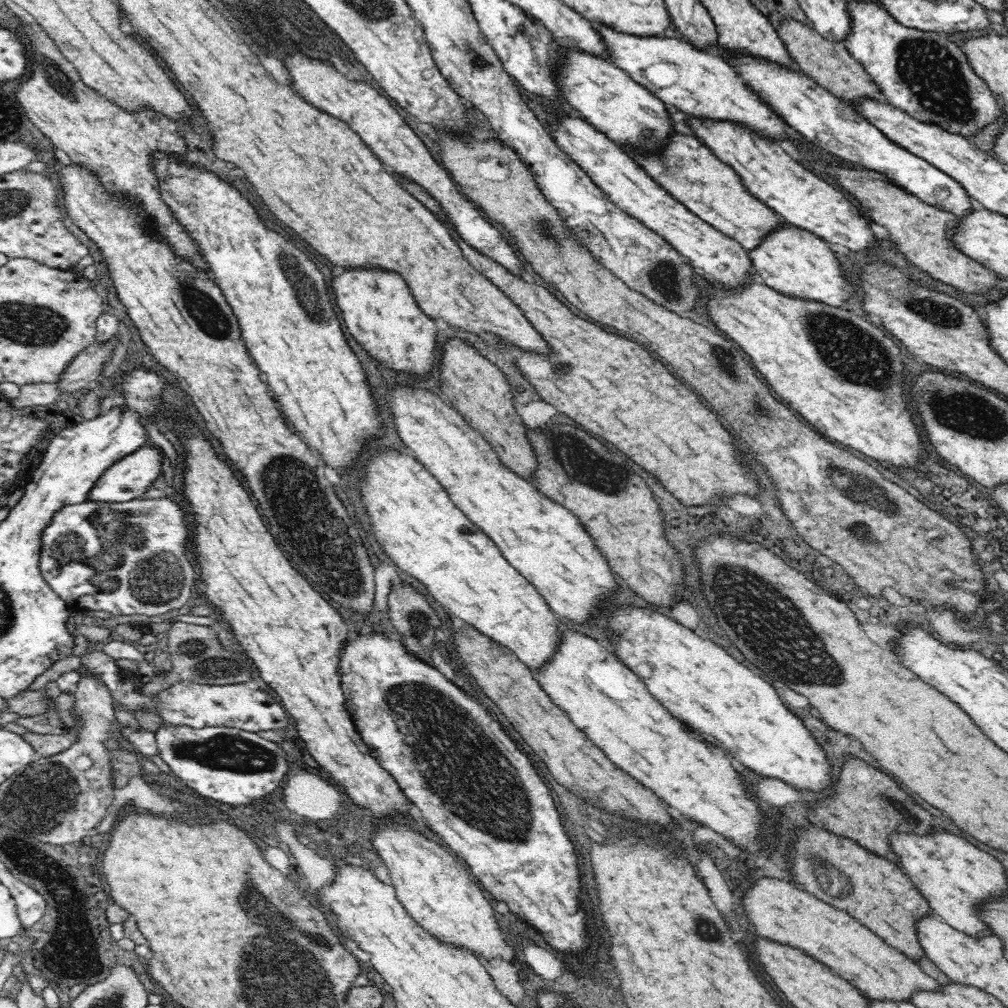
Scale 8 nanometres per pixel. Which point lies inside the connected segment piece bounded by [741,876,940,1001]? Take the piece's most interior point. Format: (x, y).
(779, 910)

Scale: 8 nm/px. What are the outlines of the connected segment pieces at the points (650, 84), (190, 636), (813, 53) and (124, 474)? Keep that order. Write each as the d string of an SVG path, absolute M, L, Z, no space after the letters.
M598 24L594 29L598 31L600 39L606 45L605 56L607 56L610 62L626 71L632 77L632 80L646 87L662 103L672 104L672 106L676 106L678 110L689 114L689 116L739 122L772 140L776 140L776 138L782 138L782 140L796 138L796 136L788 136L788 132L784 129L786 128L786 123L776 116L776 113L772 109L768 109L766 103L761 102L758 94L748 89L748 85L744 85L744 79L722 57L716 56L706 50L701 51L689 42L665 37L664 35L636 36L635 34L620 32L608 24Z
M174 622L166 632L169 658L173 670L161 680L144 683L140 693L148 695L150 699L157 698L157 694L169 689L178 681L192 681L201 685L236 684L252 680L256 674L256 667L252 659L241 653L230 653L222 649L220 641L216 639L216 632L212 626L200 626L184 622Z
M782 18L776 26L776 33L788 55L804 75L808 75L818 85L845 102L862 101L862 98L876 98L886 102L876 83L870 79L860 62L846 50L843 41L834 42L824 38L810 24L795 18Z
M141 447L104 471L84 501L119 503L138 499L160 472L160 454L154 448Z

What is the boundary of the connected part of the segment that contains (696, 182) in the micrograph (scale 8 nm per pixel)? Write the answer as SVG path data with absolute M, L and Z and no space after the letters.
M674 130L668 134L664 146L654 148L652 152L647 152L647 148L635 150L625 144L620 148L673 199L718 232L740 243L744 249L752 250L770 230L782 224L783 217L752 196L742 185L738 173L720 161L696 136Z

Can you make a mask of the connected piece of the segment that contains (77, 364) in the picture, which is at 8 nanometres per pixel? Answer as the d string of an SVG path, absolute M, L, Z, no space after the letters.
M117 342L100 345L93 343L79 352L66 366L59 380L54 382L60 392L74 392L80 388L89 389L98 381L107 360L112 358L112 350Z

